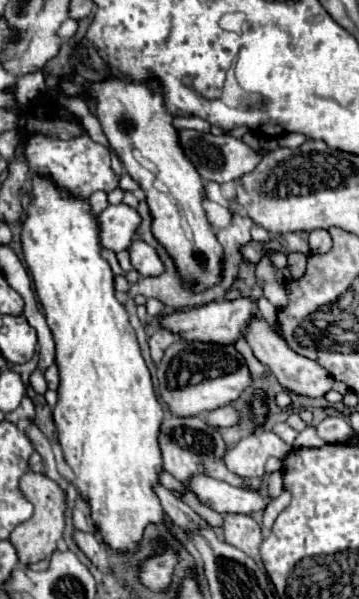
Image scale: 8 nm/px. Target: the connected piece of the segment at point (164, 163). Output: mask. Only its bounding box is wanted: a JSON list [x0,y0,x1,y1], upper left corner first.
[87,78,223,290]

